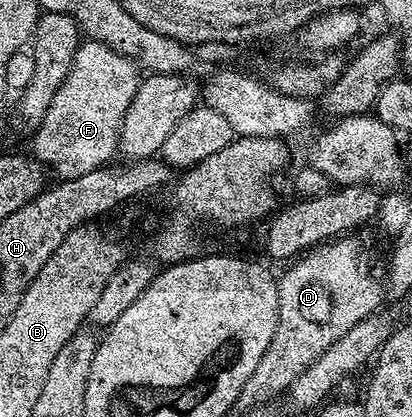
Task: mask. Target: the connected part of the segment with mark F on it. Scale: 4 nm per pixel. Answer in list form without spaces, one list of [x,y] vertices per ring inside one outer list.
[[[85,39],[77,47],[75,61],[63,85],[59,85],[59,93],[51,97],[51,105],[47,105],[47,113],[43,113],[43,121],[37,130],[32,132],[32,154],[39,162],[44,163],[46,168],[53,170],[54,167],[57,170],[58,180],[83,177],[83,173],[91,173],[91,169],[112,164],[119,151],[123,117],[127,117],[127,109],[137,93],[142,78],[142,72],[132,59],[99,41]]]

